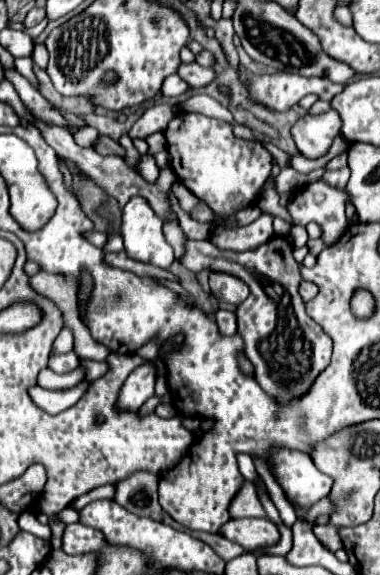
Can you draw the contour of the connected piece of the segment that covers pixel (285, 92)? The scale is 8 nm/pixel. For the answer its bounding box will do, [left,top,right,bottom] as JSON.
[239,65,343,112]

